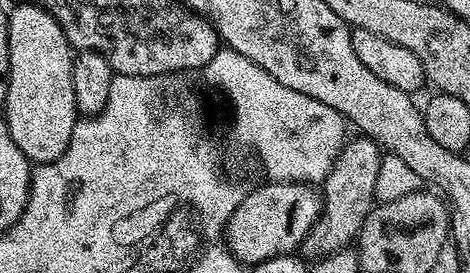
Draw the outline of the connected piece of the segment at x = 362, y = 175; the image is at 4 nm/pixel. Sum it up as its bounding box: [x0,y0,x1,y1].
[303,136,383,256]

